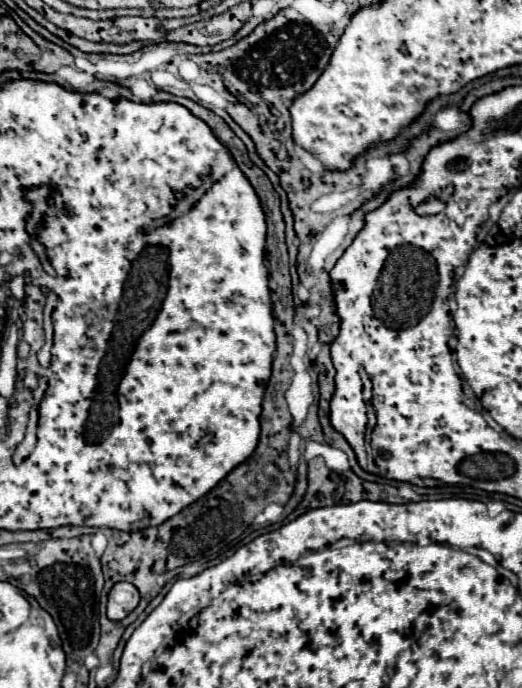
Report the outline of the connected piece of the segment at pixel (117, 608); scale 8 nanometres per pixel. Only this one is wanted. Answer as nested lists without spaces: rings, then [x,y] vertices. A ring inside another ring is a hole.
[[[118,582],[108,594],[108,618],[122,620],[126,618],[140,602],[138,588],[130,582]]]

